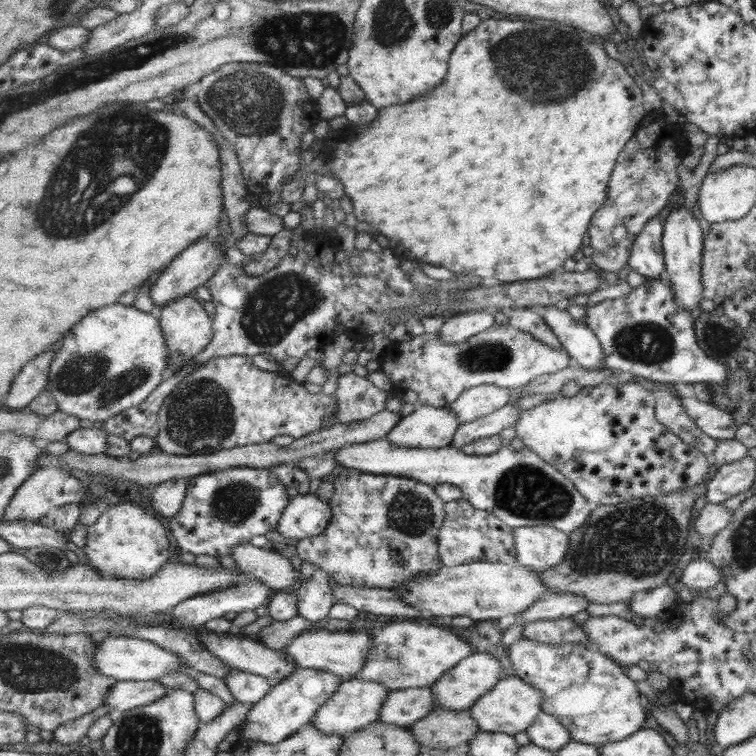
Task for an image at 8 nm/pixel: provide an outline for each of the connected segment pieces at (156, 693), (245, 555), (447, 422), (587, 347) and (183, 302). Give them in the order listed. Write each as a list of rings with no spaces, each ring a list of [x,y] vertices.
[[[157,680],[120,681],[103,704],[109,705],[112,717],[125,711],[132,711],[140,706],[153,704],[167,696],[169,688]]]
[[[239,544],[233,548],[231,556],[240,571],[259,577],[274,593],[281,592],[289,586],[303,585],[305,576],[300,571],[295,571],[287,558],[269,546]]]
[[[418,405],[412,413],[401,418],[386,438],[403,447],[444,447],[453,442],[455,432],[461,426],[459,415],[449,407]]]
[[[556,305],[545,307],[544,318],[558,335],[574,364],[587,371],[605,369],[599,337],[591,328],[577,322],[567,311],[559,310]]]
[[[187,294],[173,299],[157,310],[164,334],[170,344],[169,374],[180,372],[189,362],[199,356],[214,340],[214,319],[207,314],[203,304],[197,300],[197,295]]]

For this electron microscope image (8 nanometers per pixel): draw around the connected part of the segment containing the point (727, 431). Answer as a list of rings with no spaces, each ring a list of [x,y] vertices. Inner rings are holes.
[[[680,398],[685,413],[702,430],[707,437],[729,440],[735,436],[738,424],[733,421],[731,413],[711,404],[698,402],[695,398]]]

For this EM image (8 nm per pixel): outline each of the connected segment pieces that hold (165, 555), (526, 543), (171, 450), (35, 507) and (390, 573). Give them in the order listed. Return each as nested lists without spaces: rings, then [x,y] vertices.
[[[125,501],[104,508],[98,521],[89,527],[83,548],[93,567],[116,579],[144,579],[155,576],[171,558],[171,540],[161,520],[147,512],[147,506]]]
[[[522,526],[515,528],[517,562],[536,571],[549,570],[561,564],[571,546],[570,533],[553,526]]]
[[[234,355],[231,357],[222,357],[219,359],[214,359],[213,361],[207,362],[207,365],[202,365],[196,369],[196,372],[189,374],[173,392],[166,399],[163,404],[162,410],[160,411],[160,433],[157,435],[156,441],[163,453],[175,454],[175,455],[209,455],[219,453],[221,450],[230,450],[230,448],[235,448],[235,446],[247,446],[249,444],[259,444],[265,442],[271,442],[273,438],[277,436],[291,436],[293,439],[303,438],[315,431],[325,428],[335,421],[335,415],[337,415],[337,402],[335,395],[328,395],[318,393],[313,394],[309,392],[303,384],[295,382],[291,376],[285,376],[283,373],[271,373],[265,370],[260,370],[257,366],[254,366],[253,357],[243,357],[240,355]]]
[[[45,467],[37,469],[33,476],[29,477],[21,485],[13,500],[5,511],[5,522],[17,522],[17,520],[38,521],[39,518],[47,516],[53,508],[58,508],[66,504],[84,503],[86,493],[81,490],[79,481],[71,472],[63,470],[61,467]]]
[[[344,468],[332,479],[334,497],[330,505],[333,520],[323,534],[295,542],[302,561],[313,563],[329,572],[335,583],[359,588],[399,588],[419,574],[437,572],[443,568],[439,553],[439,534],[445,522],[446,502],[437,494],[437,488],[401,475],[363,473]]]

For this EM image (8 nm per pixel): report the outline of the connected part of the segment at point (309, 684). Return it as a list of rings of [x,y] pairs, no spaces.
[[[298,668],[291,676],[275,682],[271,692],[249,710],[245,722],[238,729],[242,742],[277,744],[293,736],[303,725],[311,723],[317,712],[334,696],[344,681],[342,676],[325,669]]]

